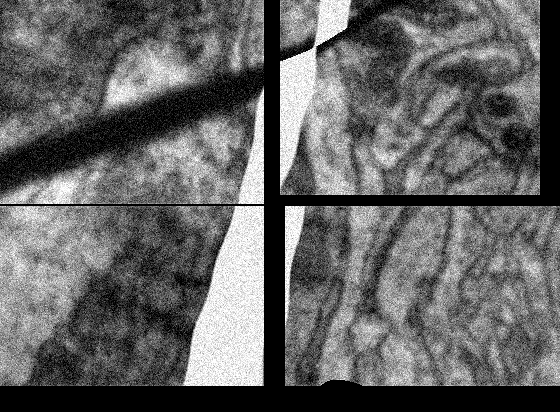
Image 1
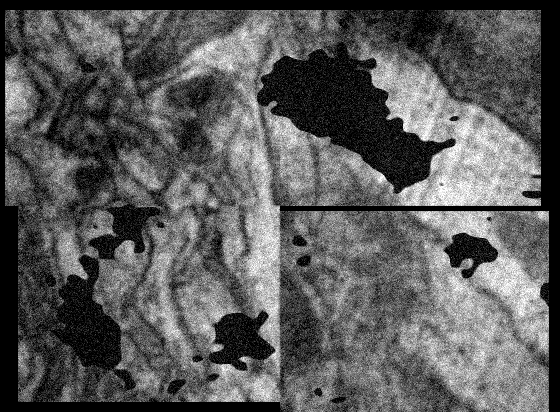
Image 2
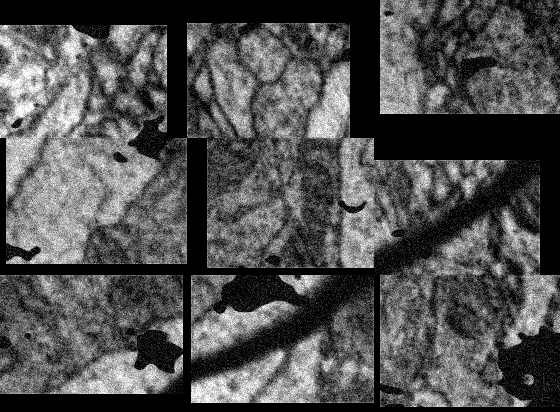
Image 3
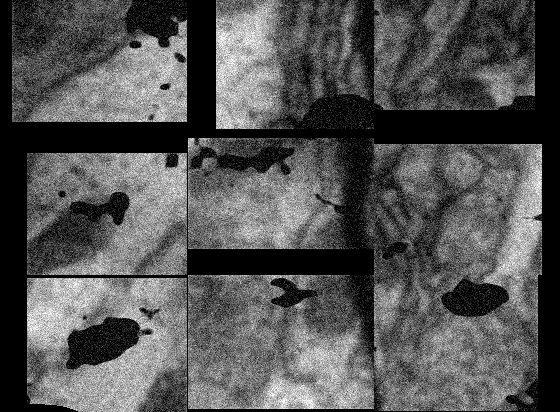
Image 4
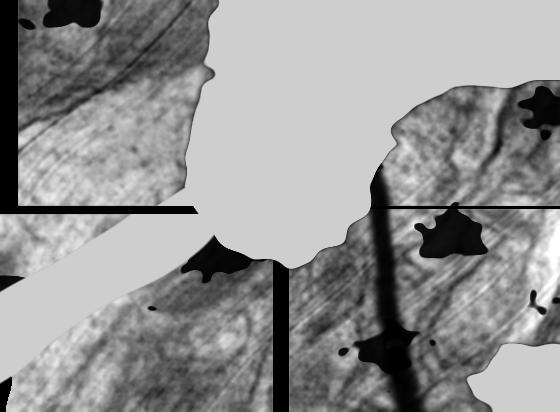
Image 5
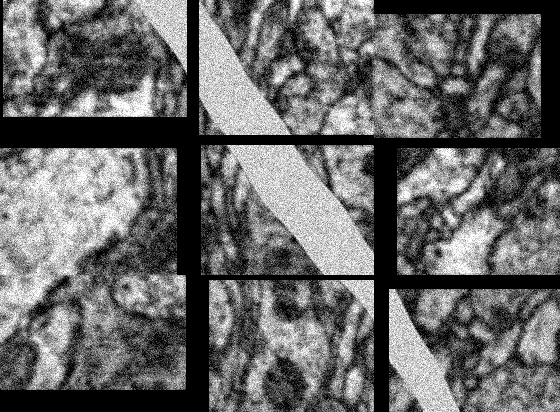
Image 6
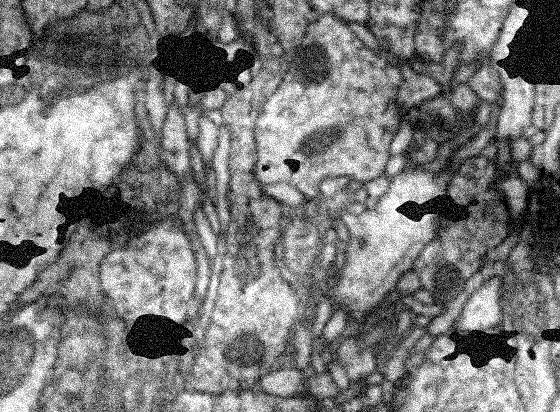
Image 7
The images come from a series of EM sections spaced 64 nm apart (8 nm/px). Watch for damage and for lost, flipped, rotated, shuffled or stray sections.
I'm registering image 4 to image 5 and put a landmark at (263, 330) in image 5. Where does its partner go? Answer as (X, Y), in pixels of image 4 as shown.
(291, 222)

